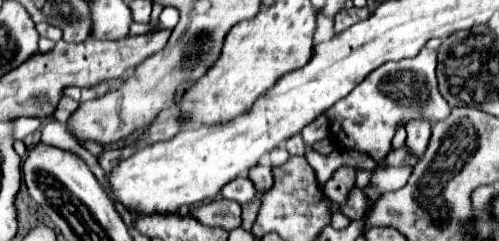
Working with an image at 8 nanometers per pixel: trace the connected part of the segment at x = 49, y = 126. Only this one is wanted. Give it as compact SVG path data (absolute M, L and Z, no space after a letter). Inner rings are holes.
M45 121L43 127L41 127L41 141L47 143L47 145L53 145L53 147L59 147L59 149L65 149L69 153L75 153L77 157L81 157L87 167L93 171L93 175L97 177L97 181L101 185L105 185L105 189L109 189L109 175L101 169L99 161L95 155L91 155L85 147L81 147L67 131L67 127L63 123L57 123L57 121Z

